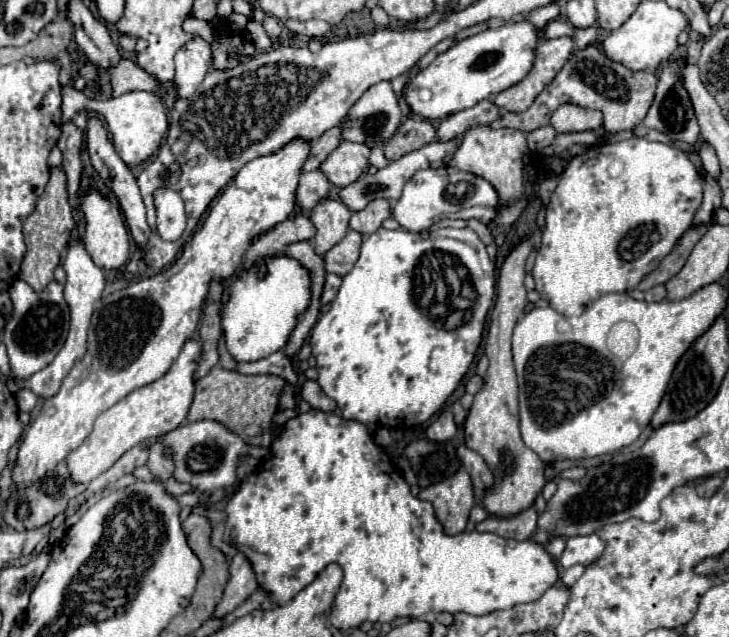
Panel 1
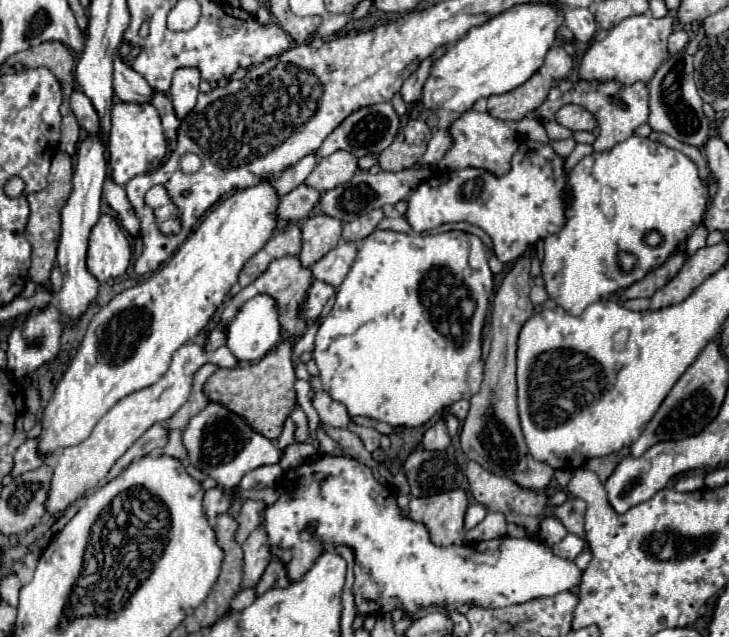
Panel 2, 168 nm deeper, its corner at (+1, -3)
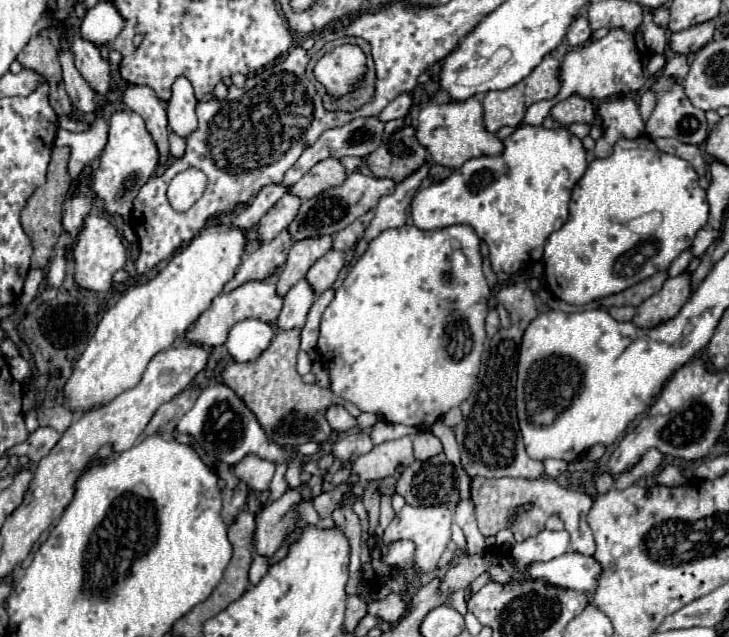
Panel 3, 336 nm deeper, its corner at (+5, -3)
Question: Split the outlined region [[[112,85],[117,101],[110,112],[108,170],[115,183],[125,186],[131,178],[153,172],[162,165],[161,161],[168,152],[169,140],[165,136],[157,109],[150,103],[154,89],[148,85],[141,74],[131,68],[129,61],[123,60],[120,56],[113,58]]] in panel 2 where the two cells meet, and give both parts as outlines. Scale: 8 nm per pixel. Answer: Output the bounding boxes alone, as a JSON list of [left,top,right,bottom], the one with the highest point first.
[[113,56,154,103],[107,101,167,186]]

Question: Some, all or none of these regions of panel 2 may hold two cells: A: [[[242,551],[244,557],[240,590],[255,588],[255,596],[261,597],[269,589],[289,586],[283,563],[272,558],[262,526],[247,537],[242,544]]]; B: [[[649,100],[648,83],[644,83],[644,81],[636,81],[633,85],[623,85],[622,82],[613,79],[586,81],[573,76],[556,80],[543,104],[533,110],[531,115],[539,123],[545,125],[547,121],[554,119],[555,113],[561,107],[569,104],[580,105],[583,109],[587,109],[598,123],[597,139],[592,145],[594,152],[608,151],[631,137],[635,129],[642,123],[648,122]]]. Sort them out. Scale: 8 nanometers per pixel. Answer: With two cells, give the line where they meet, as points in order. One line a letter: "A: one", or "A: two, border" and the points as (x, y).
A: two, border (272, 558), (262, 572), (255, 587)
B: one

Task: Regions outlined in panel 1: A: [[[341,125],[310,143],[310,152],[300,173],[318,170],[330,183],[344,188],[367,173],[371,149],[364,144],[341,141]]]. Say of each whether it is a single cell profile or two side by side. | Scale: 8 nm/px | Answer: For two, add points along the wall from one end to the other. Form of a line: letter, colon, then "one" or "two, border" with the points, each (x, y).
A: two, border (340, 140), (339, 144), (317, 168)

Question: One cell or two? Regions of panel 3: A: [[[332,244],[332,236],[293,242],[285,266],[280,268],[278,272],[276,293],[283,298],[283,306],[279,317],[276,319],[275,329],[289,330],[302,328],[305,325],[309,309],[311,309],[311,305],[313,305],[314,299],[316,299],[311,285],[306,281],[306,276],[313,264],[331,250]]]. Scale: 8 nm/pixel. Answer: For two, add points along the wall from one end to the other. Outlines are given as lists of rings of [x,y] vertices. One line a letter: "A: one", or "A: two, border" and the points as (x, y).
A: two, border (305, 278), (301, 278), (286, 293), (284, 298)

